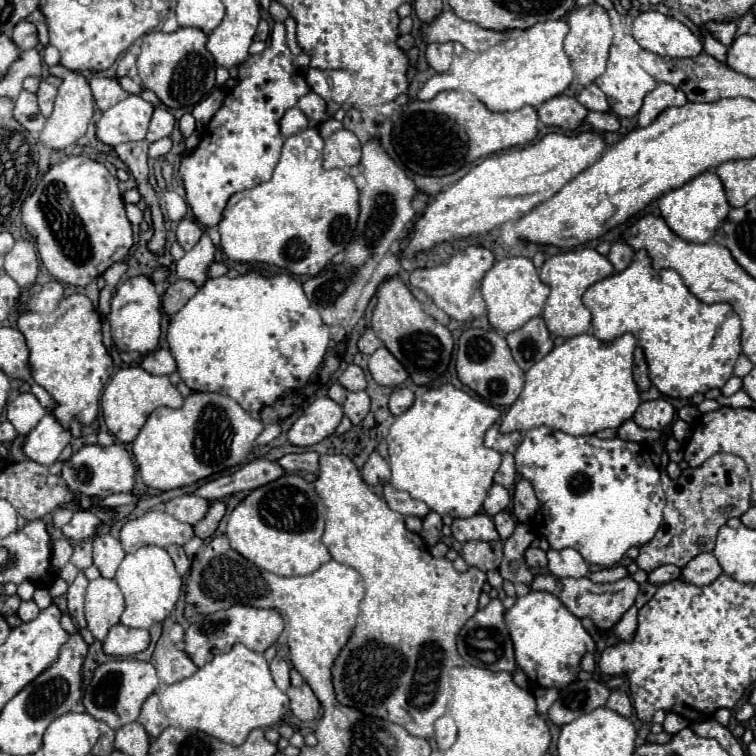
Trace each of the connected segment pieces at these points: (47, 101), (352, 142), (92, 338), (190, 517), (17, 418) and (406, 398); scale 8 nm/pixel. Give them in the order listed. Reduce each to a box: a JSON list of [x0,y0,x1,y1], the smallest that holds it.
[[36,81,56,117],[322,129,362,169],[18,293,114,425],[164,495,210,525],[6,393,46,435],[390,387,414,415]]

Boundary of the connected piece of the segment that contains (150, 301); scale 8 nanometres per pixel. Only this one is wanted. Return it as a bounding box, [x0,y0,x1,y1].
[108,275,162,355]

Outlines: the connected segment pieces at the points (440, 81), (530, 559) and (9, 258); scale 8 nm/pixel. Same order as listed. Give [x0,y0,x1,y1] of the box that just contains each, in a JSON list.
[[416,73,458,101],[526,547,548,569],[4,239,38,287]]

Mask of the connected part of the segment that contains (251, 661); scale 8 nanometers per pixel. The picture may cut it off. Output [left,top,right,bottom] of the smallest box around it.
[160,643,288,745]

